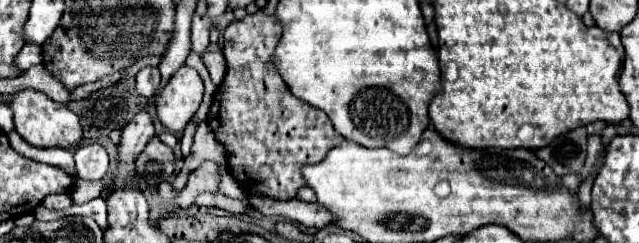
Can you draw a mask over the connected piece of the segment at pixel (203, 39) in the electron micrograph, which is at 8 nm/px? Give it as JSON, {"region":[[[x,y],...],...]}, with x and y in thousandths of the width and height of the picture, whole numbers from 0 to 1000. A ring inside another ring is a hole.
{"region":[[[304,66],[300,82],[300,198],[316,230],[322,214],[322,189],[326,189],[326,99],[332,82],[326,66]]]}

